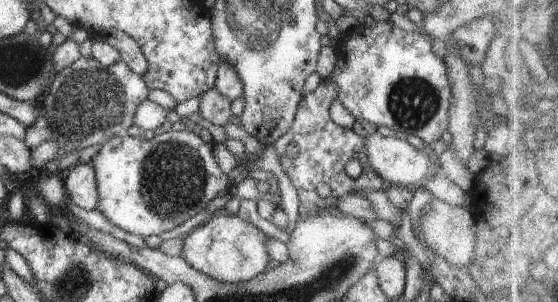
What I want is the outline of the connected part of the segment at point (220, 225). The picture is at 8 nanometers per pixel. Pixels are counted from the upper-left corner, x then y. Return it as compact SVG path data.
M220 210L208 219L205 224L185 239L182 258L195 270L205 276L224 283L240 283L248 281L261 273L267 272L274 264L266 247L267 235L249 221L241 217L230 216Z

